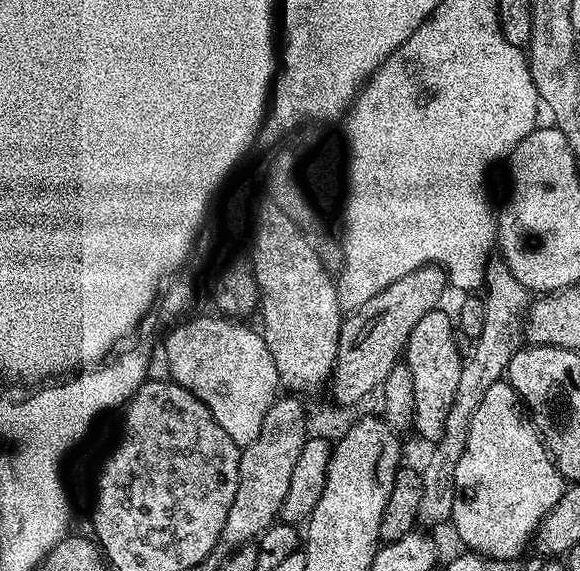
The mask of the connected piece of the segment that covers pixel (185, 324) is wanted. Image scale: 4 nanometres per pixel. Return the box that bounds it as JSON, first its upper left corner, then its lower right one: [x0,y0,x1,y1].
[163,315,279,447]

